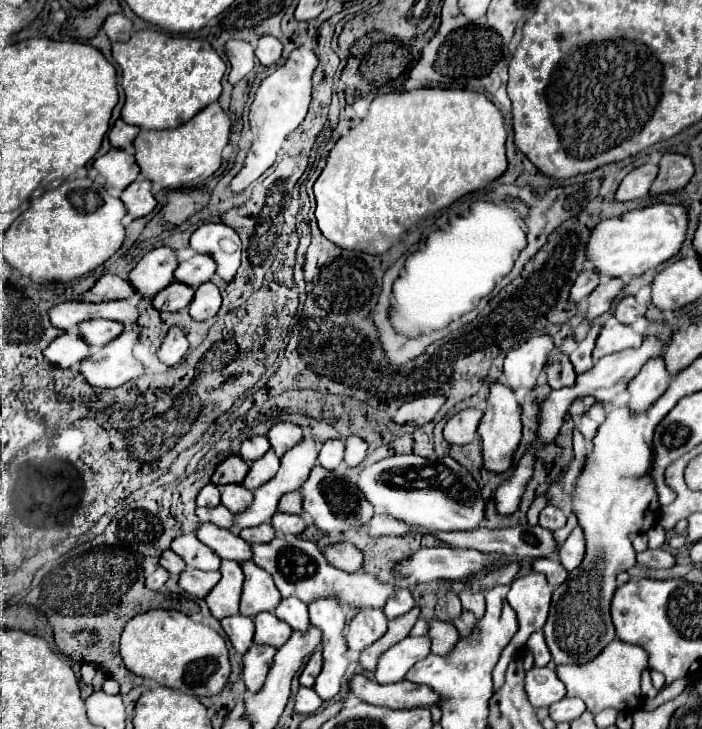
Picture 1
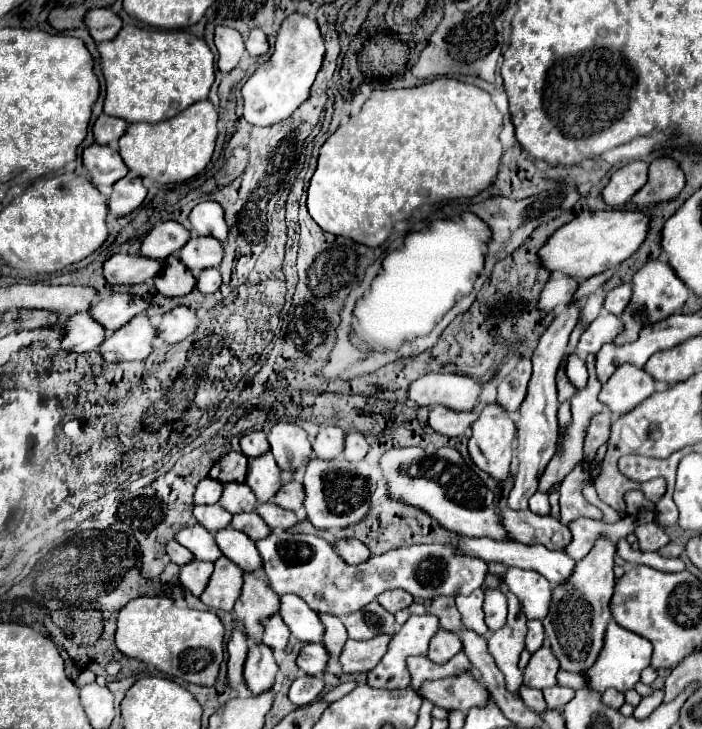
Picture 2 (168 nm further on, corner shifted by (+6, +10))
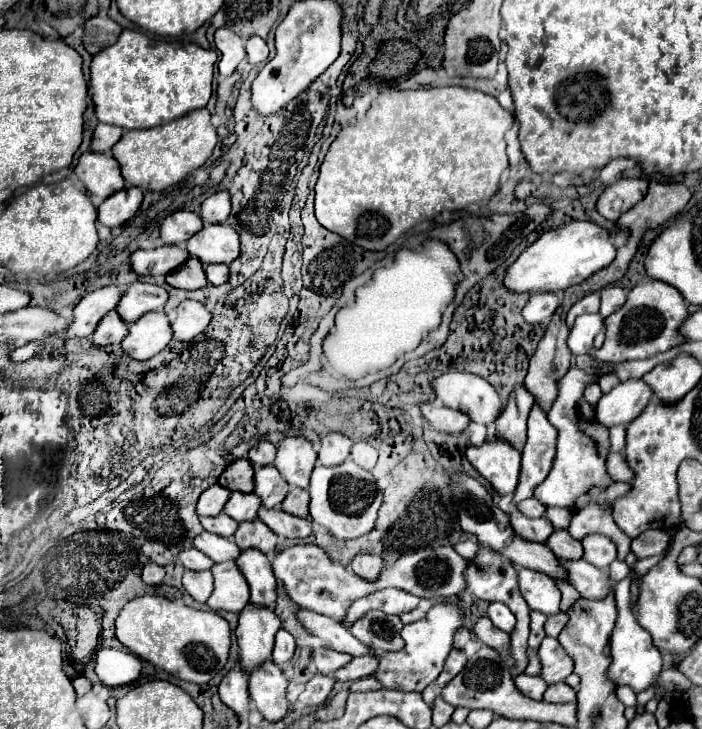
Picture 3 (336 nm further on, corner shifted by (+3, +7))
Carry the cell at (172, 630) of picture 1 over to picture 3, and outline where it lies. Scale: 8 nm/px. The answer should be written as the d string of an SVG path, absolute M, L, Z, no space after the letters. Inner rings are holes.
M139 596L131 600L121 610L115 626L117 640L129 652L195 684L207 684L221 672L231 648L231 628L223 616L213 610L195 610L163 596Z

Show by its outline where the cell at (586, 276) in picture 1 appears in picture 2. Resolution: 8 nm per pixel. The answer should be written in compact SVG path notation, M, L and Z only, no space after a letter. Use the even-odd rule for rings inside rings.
M554 273L540 295L540 309L554 311L556 307L568 305L572 301L572 295L576 293L578 285L580 285L578 279L568 277L564 273Z

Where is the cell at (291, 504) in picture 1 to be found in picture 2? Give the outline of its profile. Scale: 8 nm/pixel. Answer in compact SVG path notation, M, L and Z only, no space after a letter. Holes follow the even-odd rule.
M292 479L288 483L284 483L280 487L280 491L274 495L272 503L280 505L282 509L288 509L288 511L296 511L298 507L302 507L304 503L304 487L298 479Z

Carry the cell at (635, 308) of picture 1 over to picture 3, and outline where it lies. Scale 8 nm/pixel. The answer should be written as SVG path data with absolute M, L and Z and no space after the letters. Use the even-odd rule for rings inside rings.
M605 286L601 290L601 308L599 314L607 318L611 312L617 312L625 304L625 290L619 286Z

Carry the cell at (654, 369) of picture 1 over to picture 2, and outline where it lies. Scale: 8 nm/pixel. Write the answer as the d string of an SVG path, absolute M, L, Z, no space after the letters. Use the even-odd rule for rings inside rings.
M624 363L620 365L608 383L600 391L600 401L608 405L608 409L616 415L624 415L632 411L636 405L652 397L654 379L644 369Z

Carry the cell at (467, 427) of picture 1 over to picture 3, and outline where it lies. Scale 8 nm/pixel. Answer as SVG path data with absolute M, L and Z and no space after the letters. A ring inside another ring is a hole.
M427 402L427 404L421 404L419 410L425 416L425 420L439 432L459 434L469 424L469 420L467 420L467 416L463 416L463 412L457 412L453 408L445 408L443 404L429 404Z

